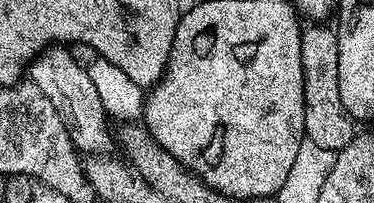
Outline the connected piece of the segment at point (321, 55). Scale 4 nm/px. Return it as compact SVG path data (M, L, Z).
M310 24L302 31L300 64L304 64L304 128L309 141L337 152L354 139L356 122L344 108L344 100L340 100L342 48L337 33L328 27Z

